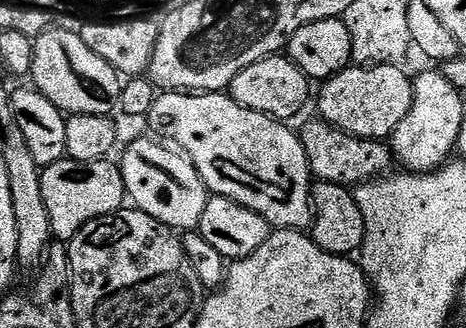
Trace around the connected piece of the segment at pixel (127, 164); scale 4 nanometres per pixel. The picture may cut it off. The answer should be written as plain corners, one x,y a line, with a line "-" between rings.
137,139
122,153
119,166
125,182
125,193
128,202
136,210
155,217
155,221
165,227
181,233
192,232
203,217
203,209
211,192
188,155
169,147
153,139

